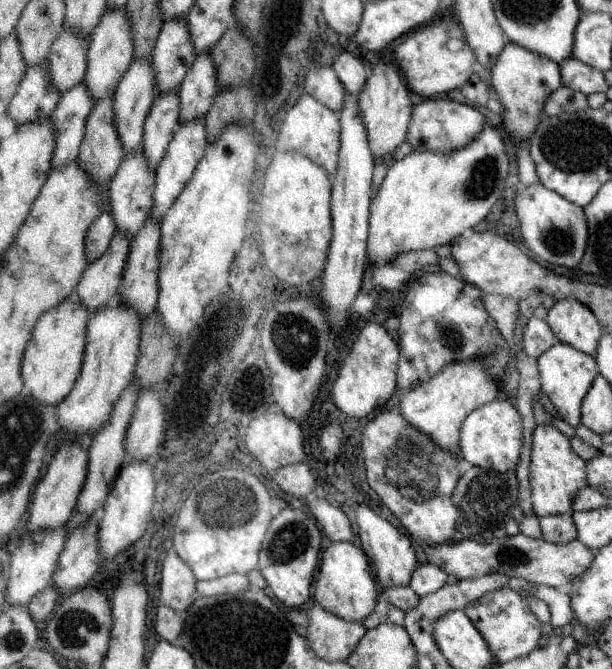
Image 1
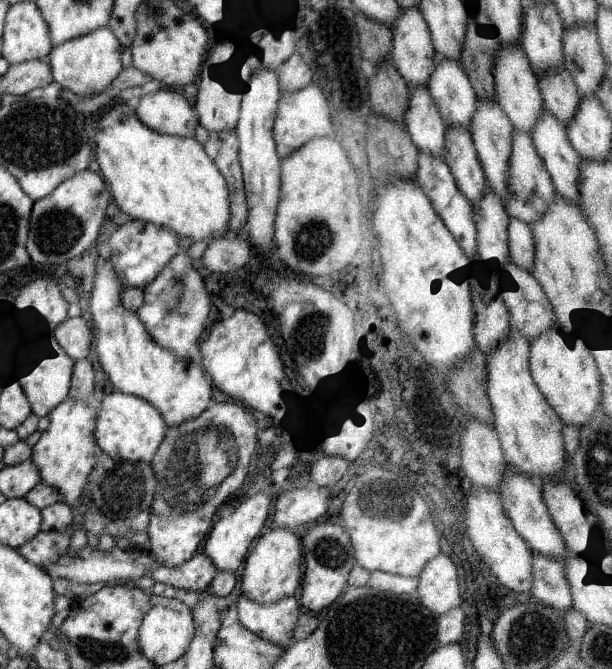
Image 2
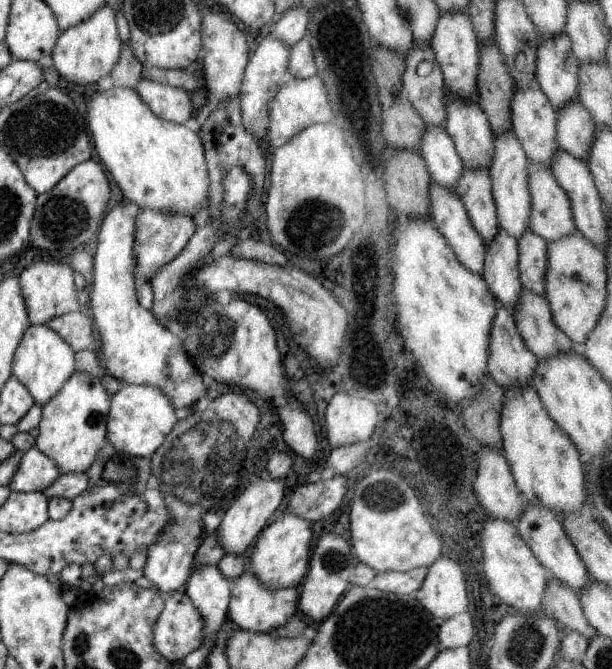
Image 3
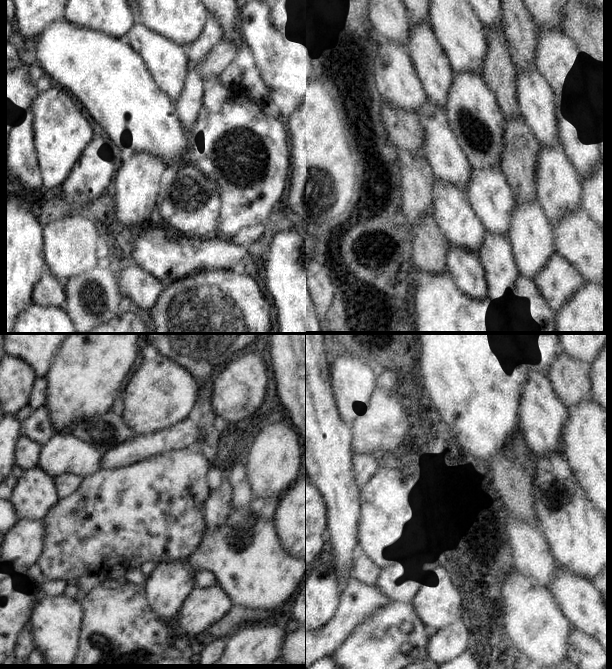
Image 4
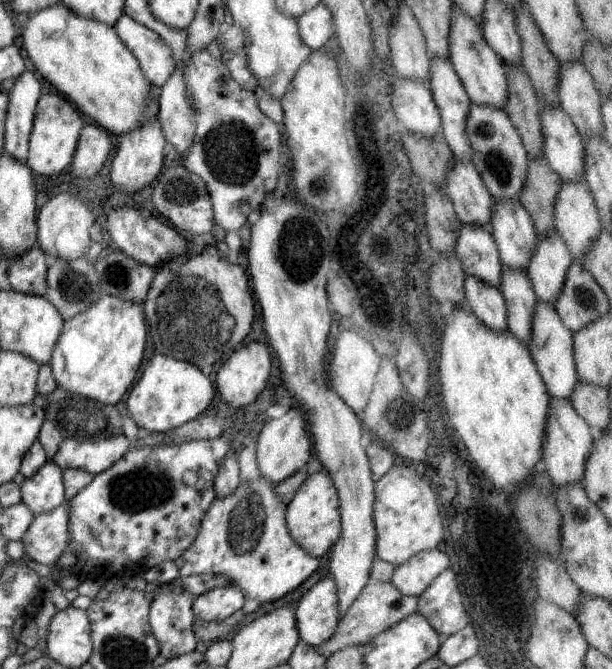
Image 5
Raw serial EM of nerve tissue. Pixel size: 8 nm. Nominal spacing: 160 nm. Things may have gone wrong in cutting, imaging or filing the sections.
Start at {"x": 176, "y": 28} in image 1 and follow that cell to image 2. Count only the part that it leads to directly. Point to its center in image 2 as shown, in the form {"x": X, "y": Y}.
{"x": 449, "y": 87}

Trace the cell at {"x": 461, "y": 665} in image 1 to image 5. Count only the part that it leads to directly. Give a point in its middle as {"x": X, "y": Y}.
{"x": 221, "y": 602}

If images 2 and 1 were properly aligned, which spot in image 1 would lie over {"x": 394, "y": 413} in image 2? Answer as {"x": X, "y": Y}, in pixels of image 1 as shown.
{"x": 217, "y": 413}

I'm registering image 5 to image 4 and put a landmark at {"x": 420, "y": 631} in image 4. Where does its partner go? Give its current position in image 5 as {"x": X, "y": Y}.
{"x": 426, "y": 632}

